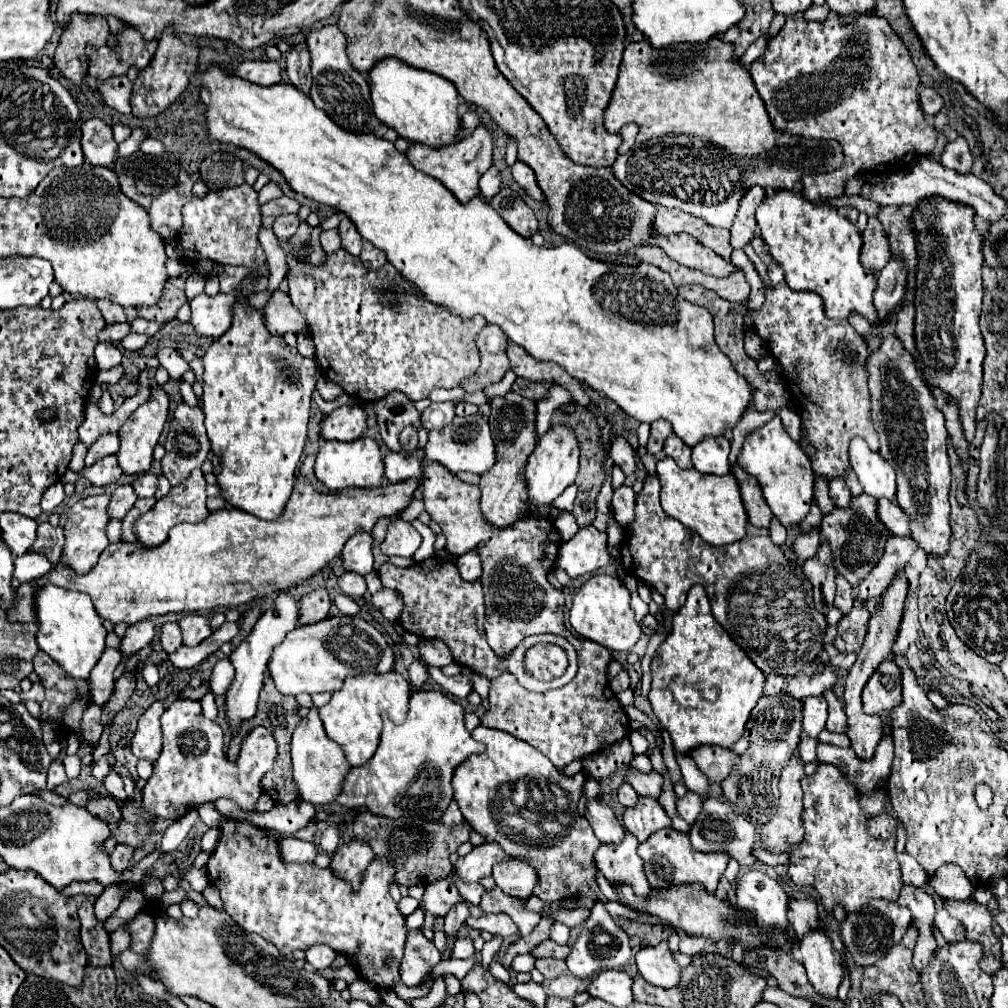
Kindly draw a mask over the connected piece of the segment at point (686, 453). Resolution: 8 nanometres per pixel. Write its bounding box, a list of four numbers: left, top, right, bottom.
[665,434,693,468]

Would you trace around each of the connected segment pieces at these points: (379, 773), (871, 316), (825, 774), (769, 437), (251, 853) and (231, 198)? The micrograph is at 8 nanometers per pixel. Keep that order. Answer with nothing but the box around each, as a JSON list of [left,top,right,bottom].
[[337,692,483,820],[757,192,883,324],[787,764,903,914],[737,416,813,528],[207,818,407,988],[179,184,265,270]]

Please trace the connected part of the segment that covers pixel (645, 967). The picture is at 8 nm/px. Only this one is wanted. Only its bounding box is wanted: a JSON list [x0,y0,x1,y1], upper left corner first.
[635,942,681,988]

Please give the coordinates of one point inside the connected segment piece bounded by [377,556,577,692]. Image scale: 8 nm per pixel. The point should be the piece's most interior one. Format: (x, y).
(438, 604)

